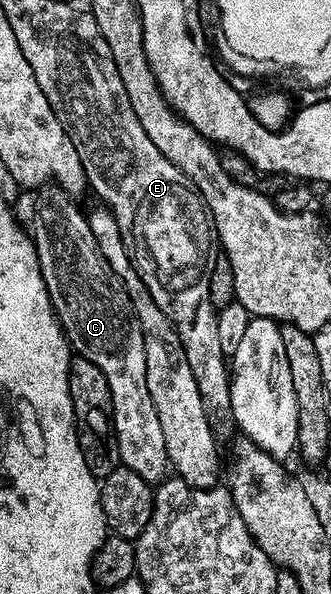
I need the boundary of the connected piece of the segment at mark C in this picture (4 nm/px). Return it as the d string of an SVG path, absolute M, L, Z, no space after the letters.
M59 186L45 187L40 194L36 200L34 243L40 273L52 299L52 308L60 319L60 326L68 337L73 353L90 358L90 362L94 362L94 366L98 366L98 370L106 374L106 382L110 382L112 421L116 427L121 465L134 470L134 474L138 474L138 478L142 478L147 484L159 485L169 475L170 465L166 454L166 438L162 438L162 422L158 422L154 398L150 398L150 390L146 387L146 350L142 326L138 322L132 299L129 298L124 283L114 274L110 262L106 262L88 225L85 209L80 209L72 201L75 199Z

